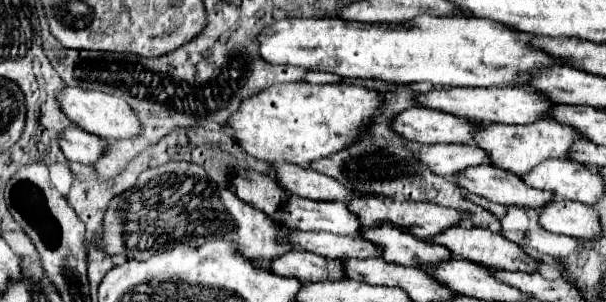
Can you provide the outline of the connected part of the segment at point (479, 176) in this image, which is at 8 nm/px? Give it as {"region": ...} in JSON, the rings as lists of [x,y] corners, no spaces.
{"region":[[[491,165],[467,167],[455,175],[455,183],[469,193],[475,193],[501,205],[521,205],[537,209],[541,201],[553,199],[553,193],[529,189],[517,175],[505,173],[503,169]]]}

